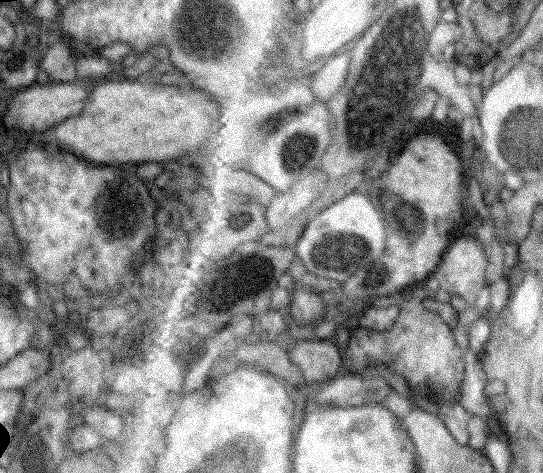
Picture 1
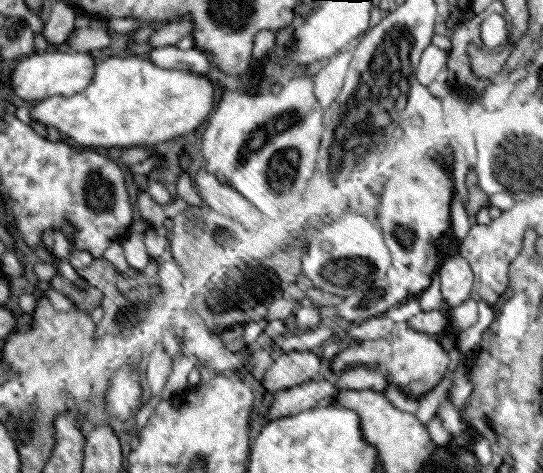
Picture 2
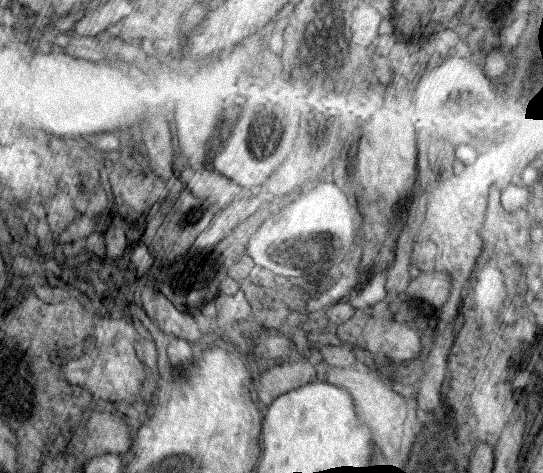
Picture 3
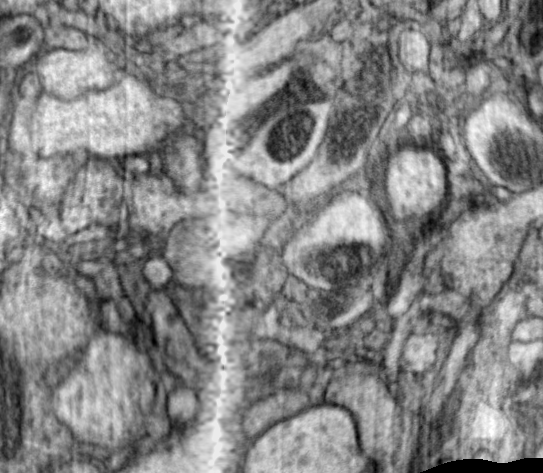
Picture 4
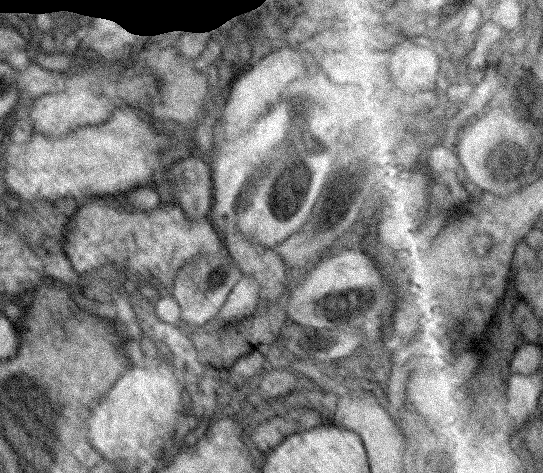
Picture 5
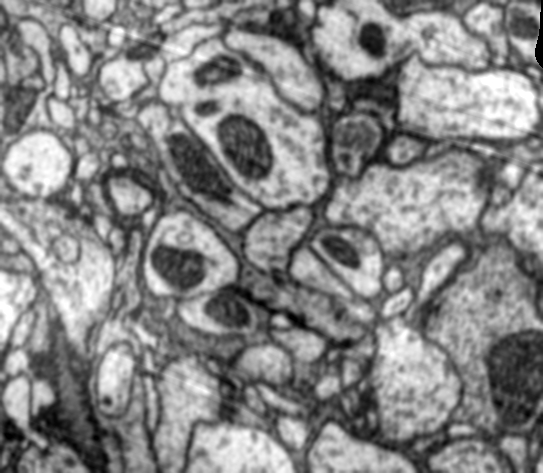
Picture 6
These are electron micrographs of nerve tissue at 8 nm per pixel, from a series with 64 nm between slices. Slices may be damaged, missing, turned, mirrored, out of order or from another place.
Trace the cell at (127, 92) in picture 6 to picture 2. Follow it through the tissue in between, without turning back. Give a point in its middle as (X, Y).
(433, 59)

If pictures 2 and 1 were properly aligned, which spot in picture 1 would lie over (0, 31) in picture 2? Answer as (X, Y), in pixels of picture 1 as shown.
(0, 65)

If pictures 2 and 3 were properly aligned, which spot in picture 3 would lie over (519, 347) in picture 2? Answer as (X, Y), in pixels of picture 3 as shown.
(499, 318)

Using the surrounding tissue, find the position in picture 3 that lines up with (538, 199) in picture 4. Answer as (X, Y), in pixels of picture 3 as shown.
(499, 156)

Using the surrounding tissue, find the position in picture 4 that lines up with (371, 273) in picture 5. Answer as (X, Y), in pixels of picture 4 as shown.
(383, 228)

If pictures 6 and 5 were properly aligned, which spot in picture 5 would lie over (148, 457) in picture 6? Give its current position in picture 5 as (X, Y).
(402, 471)

